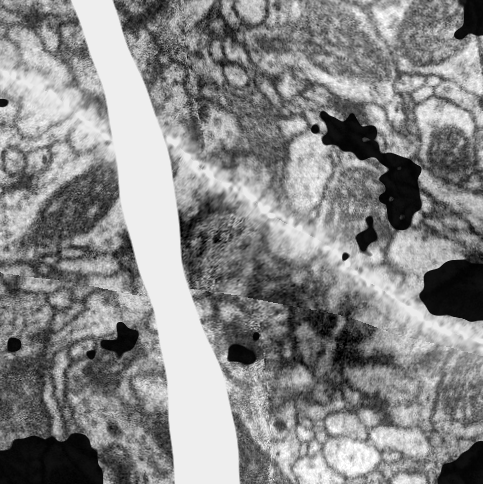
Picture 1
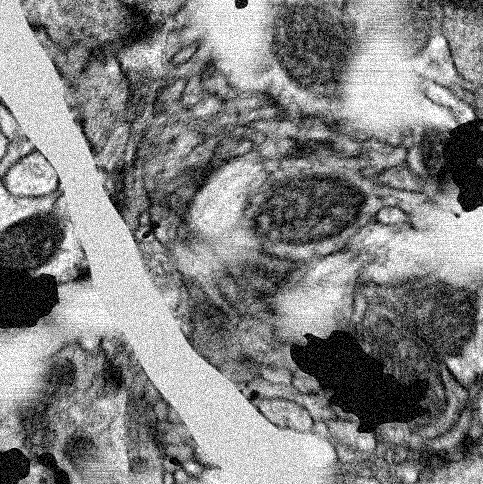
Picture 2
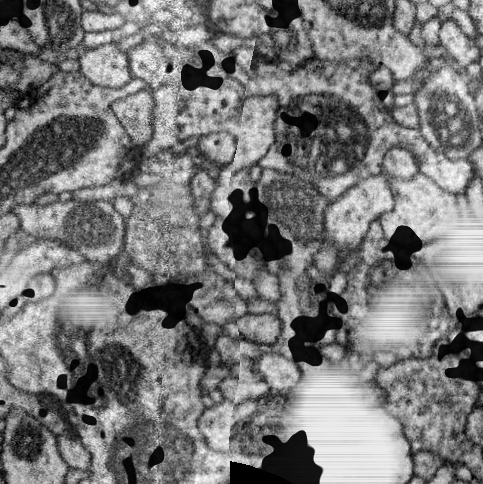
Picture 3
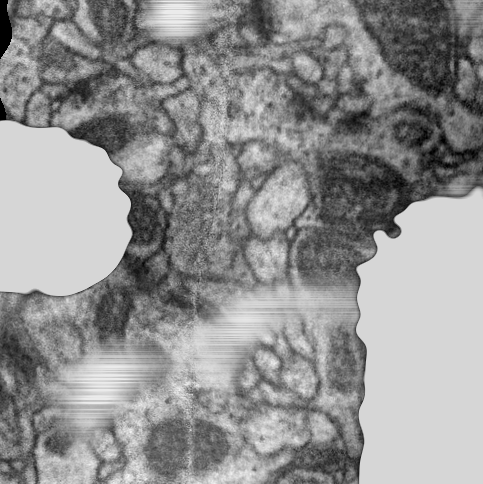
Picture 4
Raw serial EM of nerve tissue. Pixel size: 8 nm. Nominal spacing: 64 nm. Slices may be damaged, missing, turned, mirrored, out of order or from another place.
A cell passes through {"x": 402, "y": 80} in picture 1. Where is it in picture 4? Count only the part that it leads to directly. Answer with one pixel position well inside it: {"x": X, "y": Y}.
{"x": 467, "y": 83}

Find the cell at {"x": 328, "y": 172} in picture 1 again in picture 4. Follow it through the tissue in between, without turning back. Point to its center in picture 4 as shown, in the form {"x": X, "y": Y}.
{"x": 273, "y": 209}

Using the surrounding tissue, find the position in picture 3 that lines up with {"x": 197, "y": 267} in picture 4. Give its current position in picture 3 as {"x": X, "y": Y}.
{"x": 163, "y": 262}

